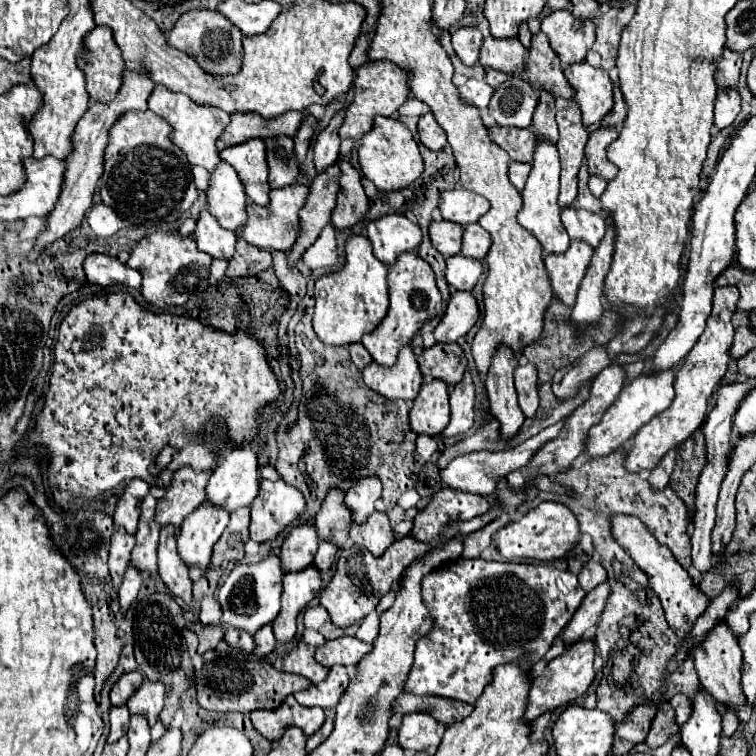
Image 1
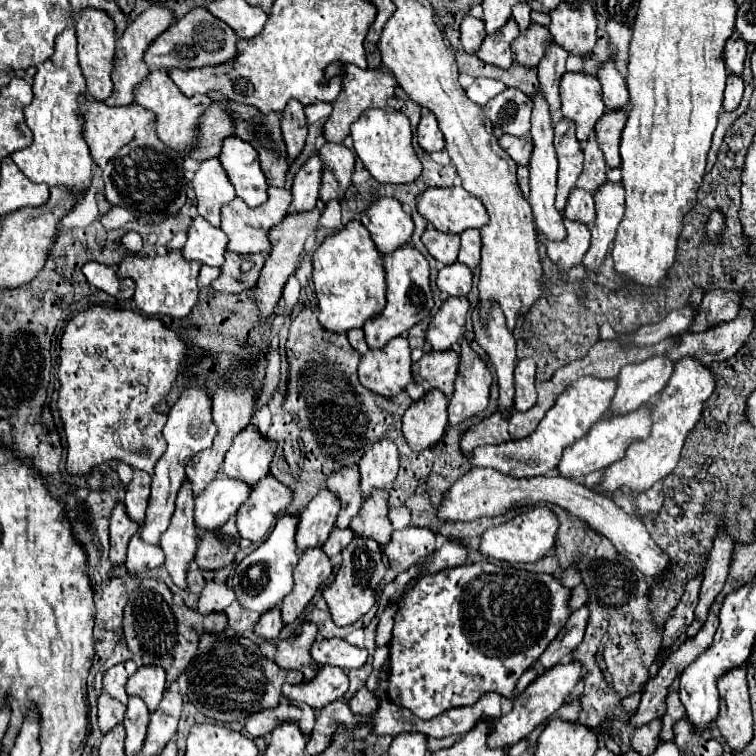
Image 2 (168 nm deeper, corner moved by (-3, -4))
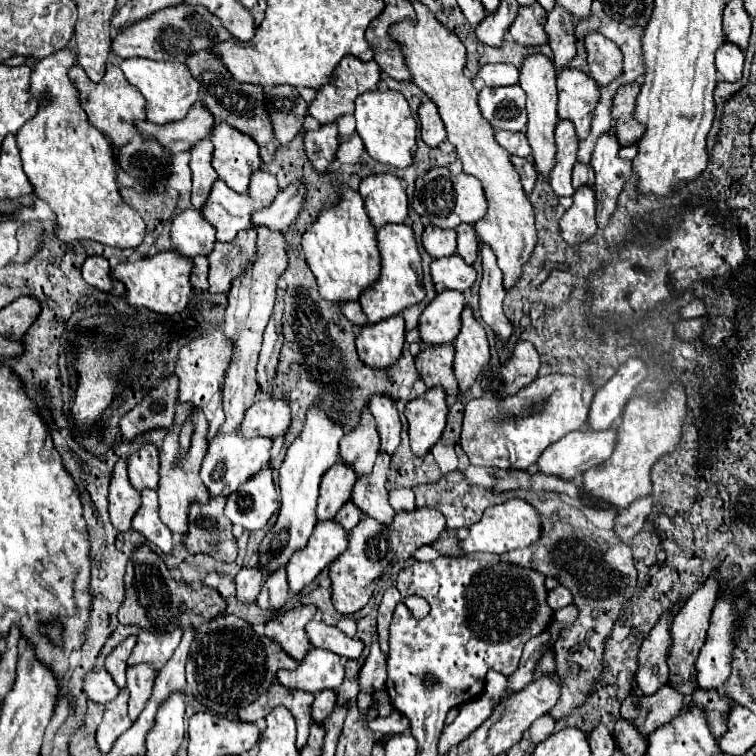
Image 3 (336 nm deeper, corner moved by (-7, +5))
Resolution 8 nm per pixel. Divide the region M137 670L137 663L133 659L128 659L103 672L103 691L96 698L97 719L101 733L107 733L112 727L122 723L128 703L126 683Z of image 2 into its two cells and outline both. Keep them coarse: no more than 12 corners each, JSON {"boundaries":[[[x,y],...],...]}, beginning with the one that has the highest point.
{"boundaries":[[[133,659],[103,672],[102,690],[128,703],[126,683],[138,670]],[[104,691],[96,699],[101,733],[122,723],[126,704]]]}

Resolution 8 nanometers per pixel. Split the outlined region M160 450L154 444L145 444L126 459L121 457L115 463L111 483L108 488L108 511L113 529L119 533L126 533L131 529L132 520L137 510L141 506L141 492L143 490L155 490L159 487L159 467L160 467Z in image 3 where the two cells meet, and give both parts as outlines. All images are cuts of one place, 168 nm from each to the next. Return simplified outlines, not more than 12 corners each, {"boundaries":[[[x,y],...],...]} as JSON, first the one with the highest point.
{"boundaries":[[[145,444],[128,458],[137,492],[159,487],[160,450]],[[128,459],[115,463],[108,488],[113,529],[129,531],[141,503]]]}

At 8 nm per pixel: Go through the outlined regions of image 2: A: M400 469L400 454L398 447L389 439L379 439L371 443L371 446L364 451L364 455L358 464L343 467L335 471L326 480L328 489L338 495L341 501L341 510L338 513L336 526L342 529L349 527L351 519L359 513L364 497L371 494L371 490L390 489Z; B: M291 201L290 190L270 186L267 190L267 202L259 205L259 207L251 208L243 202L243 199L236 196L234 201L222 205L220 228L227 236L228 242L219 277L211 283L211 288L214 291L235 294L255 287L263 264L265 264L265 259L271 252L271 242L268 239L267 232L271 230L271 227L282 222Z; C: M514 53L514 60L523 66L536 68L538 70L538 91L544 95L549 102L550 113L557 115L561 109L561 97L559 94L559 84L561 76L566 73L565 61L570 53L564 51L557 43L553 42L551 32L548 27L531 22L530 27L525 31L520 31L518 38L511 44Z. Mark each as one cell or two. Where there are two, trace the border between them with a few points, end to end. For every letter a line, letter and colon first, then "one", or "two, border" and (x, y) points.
A: two, border (358, 464), (359, 488), (364, 496)
B: two, border (226, 251), (243, 254), (260, 251), (268, 253)
C: two, border (552, 42), (546, 47), (536, 68)

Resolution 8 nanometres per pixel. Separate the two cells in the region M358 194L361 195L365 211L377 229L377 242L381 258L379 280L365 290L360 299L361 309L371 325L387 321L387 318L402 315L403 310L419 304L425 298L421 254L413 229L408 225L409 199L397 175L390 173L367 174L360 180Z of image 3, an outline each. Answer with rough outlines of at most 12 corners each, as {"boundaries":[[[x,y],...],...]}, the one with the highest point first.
{"boundaries":[[[397,175],[360,180],[365,211],[376,229],[406,223],[407,192]],[[407,222],[377,229],[381,272],[361,309],[371,325],[425,298]]]}

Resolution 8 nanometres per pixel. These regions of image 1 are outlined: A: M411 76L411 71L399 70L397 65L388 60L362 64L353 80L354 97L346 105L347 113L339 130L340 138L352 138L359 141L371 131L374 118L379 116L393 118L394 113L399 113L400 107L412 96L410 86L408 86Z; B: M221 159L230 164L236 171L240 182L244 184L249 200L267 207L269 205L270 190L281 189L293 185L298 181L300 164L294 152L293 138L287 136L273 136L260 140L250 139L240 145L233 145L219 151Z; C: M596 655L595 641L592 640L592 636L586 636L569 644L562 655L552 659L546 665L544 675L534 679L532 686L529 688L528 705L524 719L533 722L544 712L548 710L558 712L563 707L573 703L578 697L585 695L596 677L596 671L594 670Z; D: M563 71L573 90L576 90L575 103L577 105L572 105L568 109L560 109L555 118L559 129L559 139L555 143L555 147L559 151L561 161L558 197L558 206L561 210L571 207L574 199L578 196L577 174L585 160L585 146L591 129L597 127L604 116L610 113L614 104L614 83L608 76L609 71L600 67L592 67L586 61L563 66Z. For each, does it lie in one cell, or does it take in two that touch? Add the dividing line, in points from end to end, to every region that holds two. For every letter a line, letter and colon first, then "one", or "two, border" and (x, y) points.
A: one
B: two, border (263, 140), (268, 168), (267, 182), (271, 189)
C: one
D: two, border (576, 106), (580, 110), (581, 121), (590, 129)

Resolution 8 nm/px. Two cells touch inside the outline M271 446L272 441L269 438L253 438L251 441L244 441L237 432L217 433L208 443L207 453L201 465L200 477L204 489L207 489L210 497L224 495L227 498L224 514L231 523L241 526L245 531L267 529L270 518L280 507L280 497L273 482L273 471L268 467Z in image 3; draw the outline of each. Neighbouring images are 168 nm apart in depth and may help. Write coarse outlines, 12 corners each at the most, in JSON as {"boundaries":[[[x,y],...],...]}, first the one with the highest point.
{"boundaries":[[[215,434],[200,477],[228,497],[268,466],[272,441]],[[263,467],[228,495],[224,514],[245,531],[267,529],[280,507]]]}

